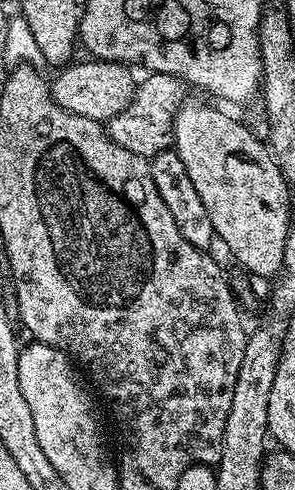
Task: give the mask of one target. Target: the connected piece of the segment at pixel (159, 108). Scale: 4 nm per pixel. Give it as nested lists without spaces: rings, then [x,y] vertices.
[[[151,72],[145,77],[147,80],[137,85],[127,108],[116,114],[108,121],[110,137],[116,146],[124,146],[124,150],[132,150],[132,154],[140,154],[153,158],[161,152],[171,151],[174,143],[174,119],[187,103],[187,85],[172,74]]]

